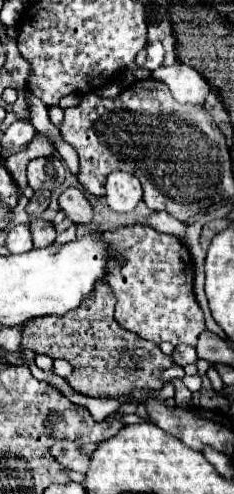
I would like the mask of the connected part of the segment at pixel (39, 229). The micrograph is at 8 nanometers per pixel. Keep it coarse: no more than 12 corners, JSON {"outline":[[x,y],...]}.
{"outline":[[34,219],[34,247],[42,249],[54,243],[56,229],[50,221]]}

